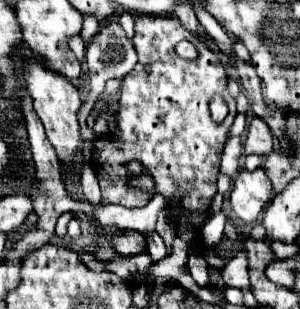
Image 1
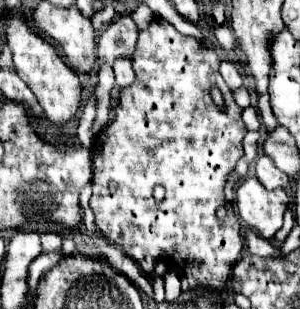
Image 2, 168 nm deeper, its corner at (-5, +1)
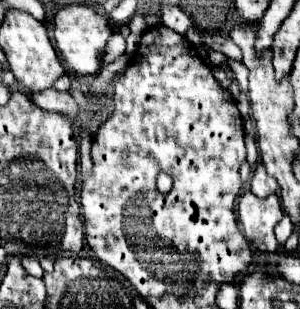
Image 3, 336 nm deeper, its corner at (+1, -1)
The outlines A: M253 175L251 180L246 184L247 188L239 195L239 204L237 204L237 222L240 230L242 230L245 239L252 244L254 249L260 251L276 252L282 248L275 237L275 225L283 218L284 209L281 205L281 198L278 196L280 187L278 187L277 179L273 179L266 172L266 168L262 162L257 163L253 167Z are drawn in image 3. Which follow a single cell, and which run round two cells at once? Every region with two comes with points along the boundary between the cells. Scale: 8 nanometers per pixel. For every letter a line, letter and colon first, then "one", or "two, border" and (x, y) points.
A: two, border (247, 188), (259, 197), (264, 197), (270, 193), (277, 194)

